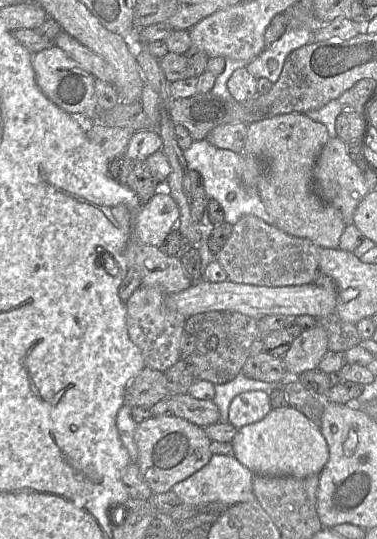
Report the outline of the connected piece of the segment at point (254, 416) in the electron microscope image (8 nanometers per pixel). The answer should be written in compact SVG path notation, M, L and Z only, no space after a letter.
M247 391L237 395L229 407L229 423L236 429L262 420L272 409L265 391Z

